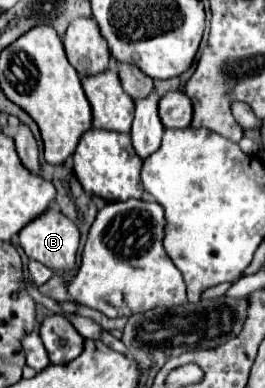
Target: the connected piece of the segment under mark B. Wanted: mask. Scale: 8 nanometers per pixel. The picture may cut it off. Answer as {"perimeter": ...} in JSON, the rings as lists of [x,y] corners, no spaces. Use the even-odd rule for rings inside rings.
{"perimeter":[[[56,207],[50,209],[50,213],[44,213],[36,221],[32,221],[32,225],[26,225],[24,231],[20,231],[20,247],[24,249],[24,253],[30,259],[40,261],[42,265],[54,269],[56,273],[68,273],[70,269],[74,269],[78,241],[80,233],[76,225],[70,219],[66,219]]]}

